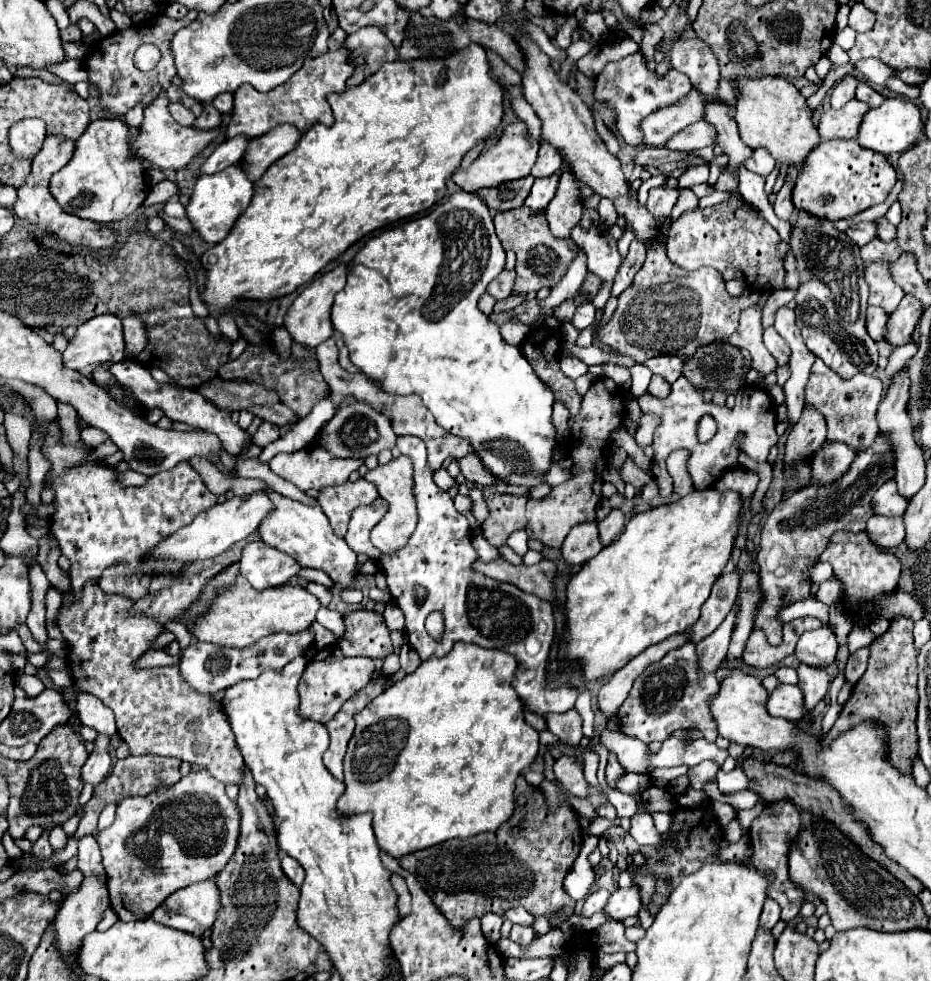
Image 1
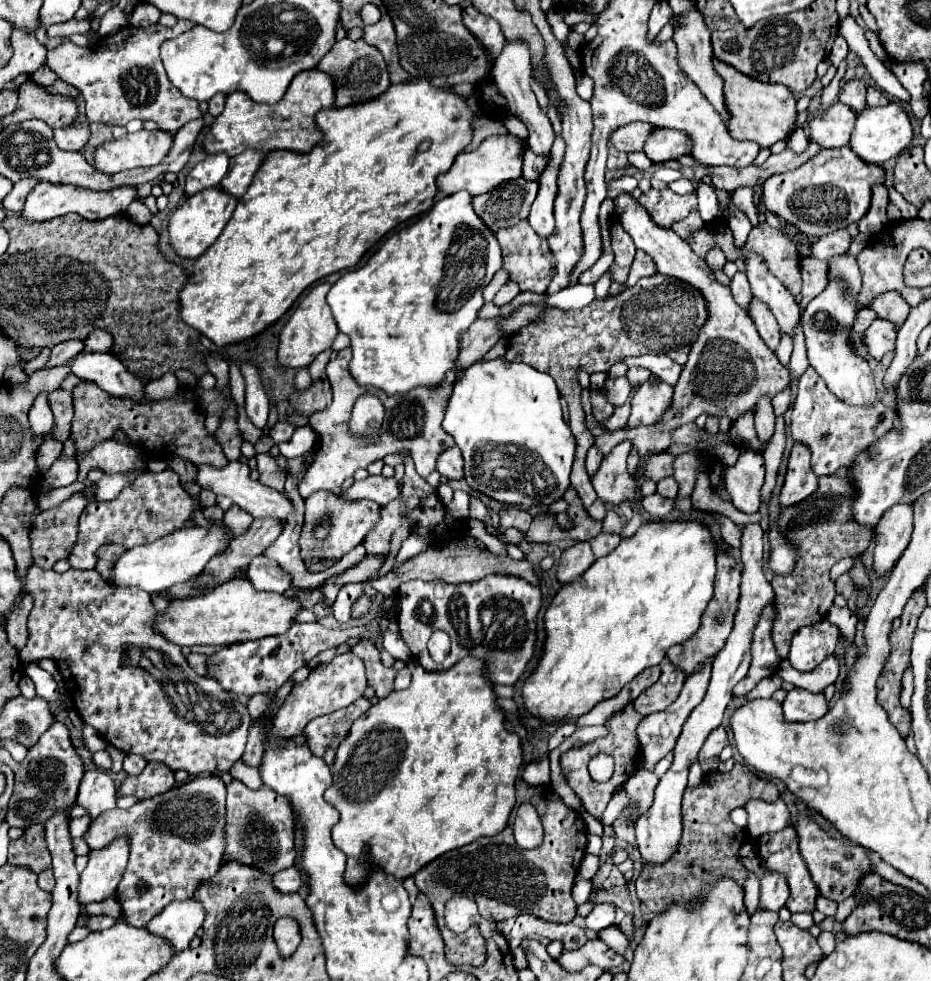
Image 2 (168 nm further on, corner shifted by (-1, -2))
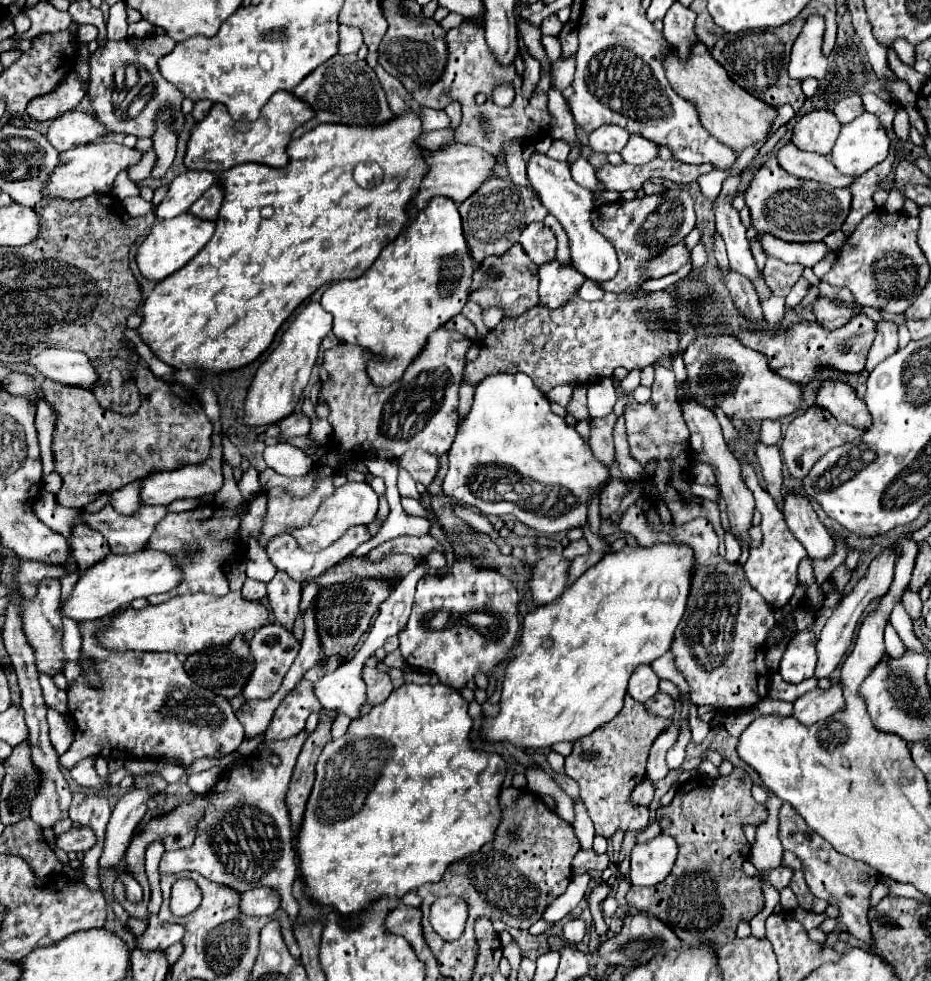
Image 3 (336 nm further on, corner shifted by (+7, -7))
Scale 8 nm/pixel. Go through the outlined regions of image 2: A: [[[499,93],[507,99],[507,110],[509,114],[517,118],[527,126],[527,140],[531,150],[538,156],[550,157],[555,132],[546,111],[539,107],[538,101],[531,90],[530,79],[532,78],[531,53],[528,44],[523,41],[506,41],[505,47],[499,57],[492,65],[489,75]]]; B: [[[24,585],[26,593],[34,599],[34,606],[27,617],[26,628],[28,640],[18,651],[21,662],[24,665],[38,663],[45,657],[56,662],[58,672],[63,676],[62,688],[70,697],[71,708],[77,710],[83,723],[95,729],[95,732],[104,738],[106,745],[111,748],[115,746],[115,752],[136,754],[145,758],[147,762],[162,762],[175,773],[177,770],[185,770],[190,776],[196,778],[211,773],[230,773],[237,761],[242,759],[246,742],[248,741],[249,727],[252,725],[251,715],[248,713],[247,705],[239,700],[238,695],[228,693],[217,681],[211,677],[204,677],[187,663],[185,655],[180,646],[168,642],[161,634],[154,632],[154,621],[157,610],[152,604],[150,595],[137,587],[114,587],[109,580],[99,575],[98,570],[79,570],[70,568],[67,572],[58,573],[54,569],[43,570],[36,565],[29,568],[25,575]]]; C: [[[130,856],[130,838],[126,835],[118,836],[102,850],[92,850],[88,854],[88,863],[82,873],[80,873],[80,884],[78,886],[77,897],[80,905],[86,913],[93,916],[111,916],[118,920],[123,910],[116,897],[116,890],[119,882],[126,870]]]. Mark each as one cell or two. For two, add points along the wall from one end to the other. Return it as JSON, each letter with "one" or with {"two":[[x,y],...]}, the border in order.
{"A":"one","B":"one","C":{"two":[[115,895],[109,895],[98,902],[91,901],[83,907]]}}

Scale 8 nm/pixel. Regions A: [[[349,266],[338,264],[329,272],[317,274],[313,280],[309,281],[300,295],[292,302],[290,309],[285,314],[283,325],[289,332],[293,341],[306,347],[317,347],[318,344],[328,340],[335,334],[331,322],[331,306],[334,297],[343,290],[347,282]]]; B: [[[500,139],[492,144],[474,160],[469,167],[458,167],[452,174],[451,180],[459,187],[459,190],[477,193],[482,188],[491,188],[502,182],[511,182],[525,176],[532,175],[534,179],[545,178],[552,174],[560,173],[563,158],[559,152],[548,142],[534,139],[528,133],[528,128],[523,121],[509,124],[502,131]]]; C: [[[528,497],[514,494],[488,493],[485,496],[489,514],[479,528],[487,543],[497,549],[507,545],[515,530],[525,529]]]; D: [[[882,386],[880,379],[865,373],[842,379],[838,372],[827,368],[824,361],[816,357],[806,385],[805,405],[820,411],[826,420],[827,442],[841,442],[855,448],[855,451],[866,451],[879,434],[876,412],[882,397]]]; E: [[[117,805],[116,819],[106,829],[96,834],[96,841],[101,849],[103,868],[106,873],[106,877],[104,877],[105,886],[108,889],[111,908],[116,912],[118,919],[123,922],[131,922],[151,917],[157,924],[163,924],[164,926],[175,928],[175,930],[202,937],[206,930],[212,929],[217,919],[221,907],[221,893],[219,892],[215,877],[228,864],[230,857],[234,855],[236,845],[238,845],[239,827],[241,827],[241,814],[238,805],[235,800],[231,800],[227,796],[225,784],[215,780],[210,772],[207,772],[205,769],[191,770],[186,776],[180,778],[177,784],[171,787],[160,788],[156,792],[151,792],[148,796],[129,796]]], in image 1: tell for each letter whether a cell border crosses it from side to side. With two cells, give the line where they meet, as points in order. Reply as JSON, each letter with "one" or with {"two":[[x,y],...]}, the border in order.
{"A":"one","B":{"two":[[541,141],[537,158],[530,170],[531,174]]},"C":"one","D":"one","E":{"two":[[214,879],[204,879],[180,887],[151,916]]}}

